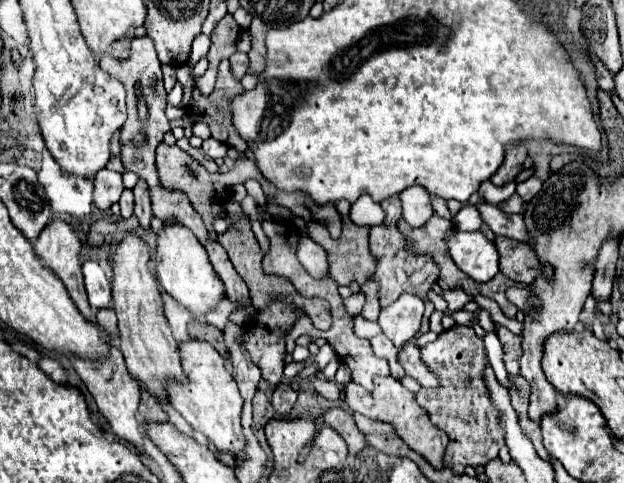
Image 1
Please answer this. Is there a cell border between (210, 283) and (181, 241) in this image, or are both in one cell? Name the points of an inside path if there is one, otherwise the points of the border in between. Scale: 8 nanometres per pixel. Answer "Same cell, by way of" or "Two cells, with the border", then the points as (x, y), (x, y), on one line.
Same cell, by way of (194, 264)

